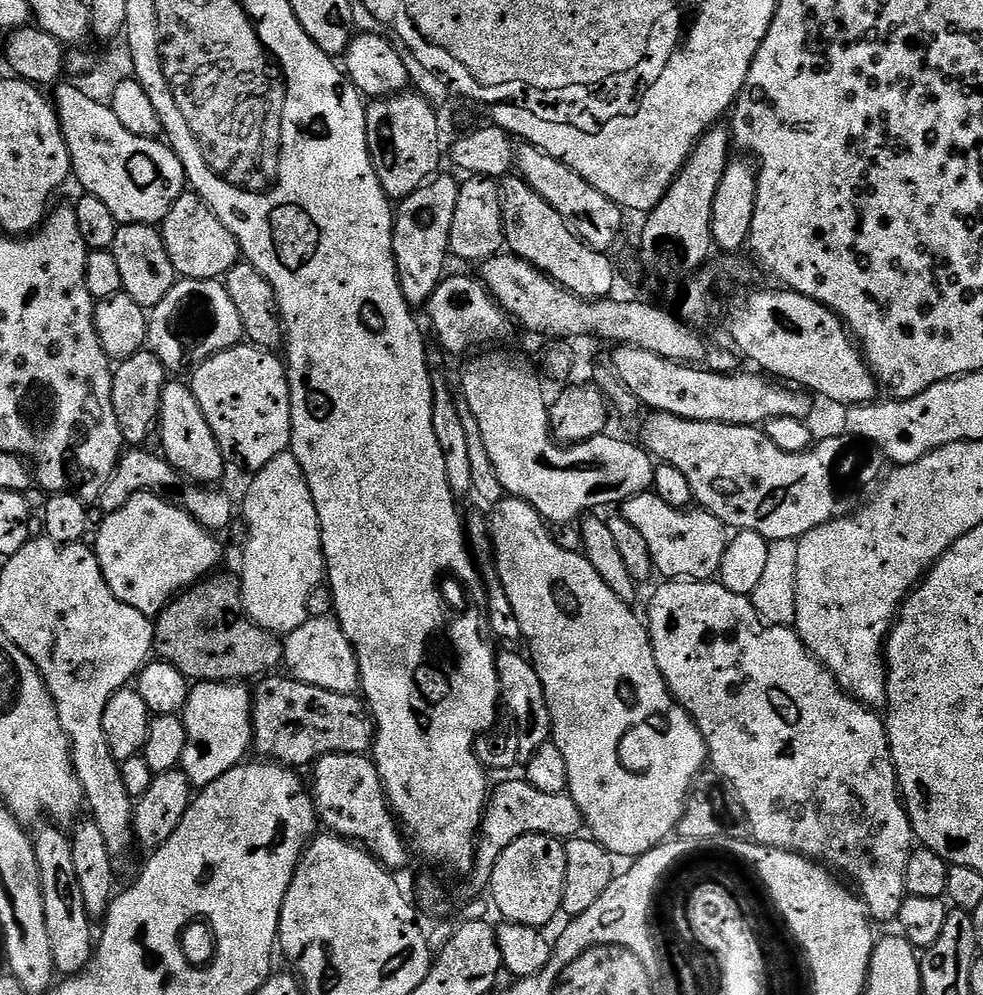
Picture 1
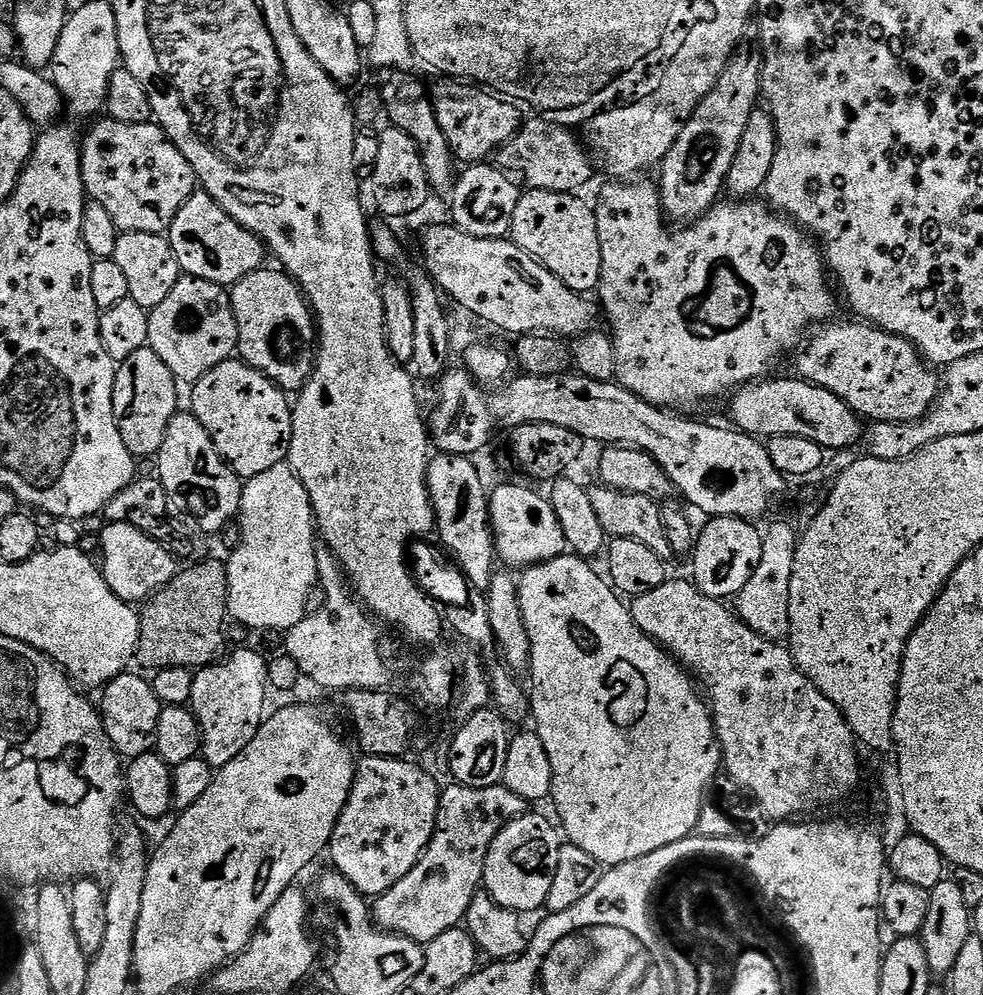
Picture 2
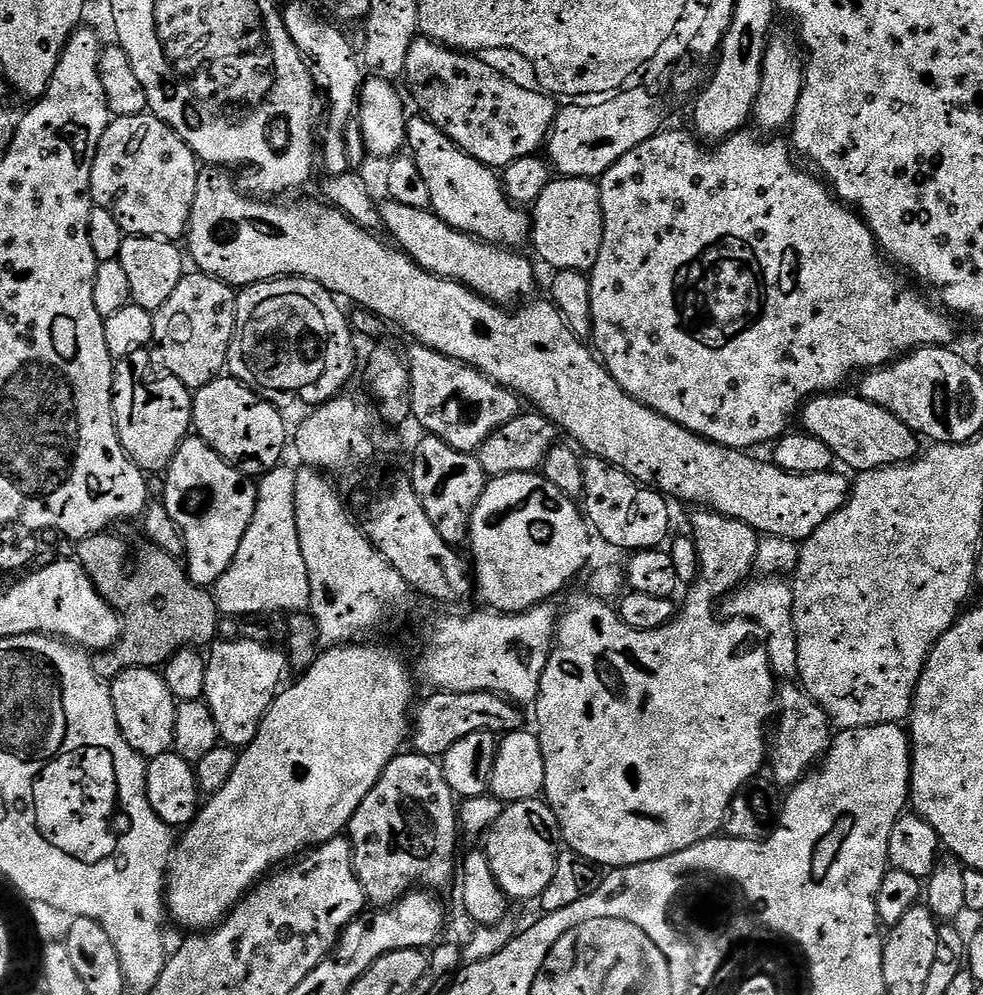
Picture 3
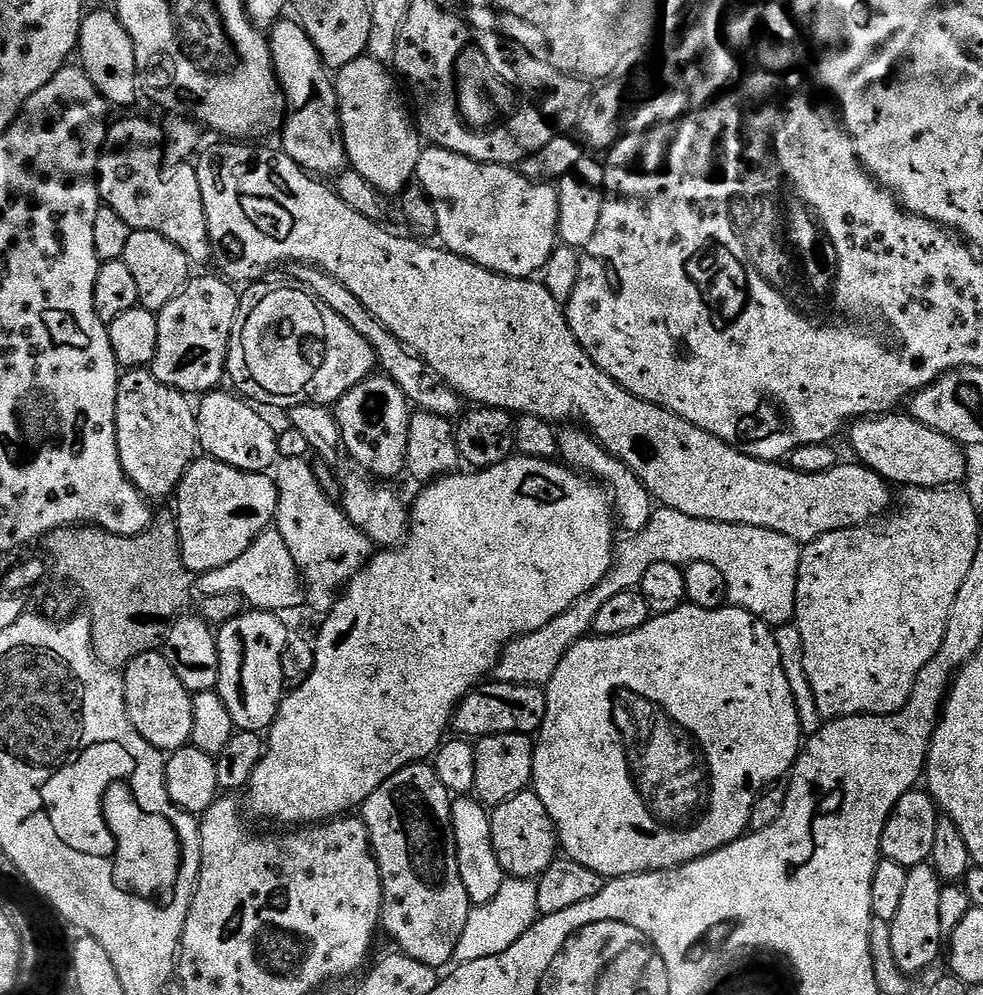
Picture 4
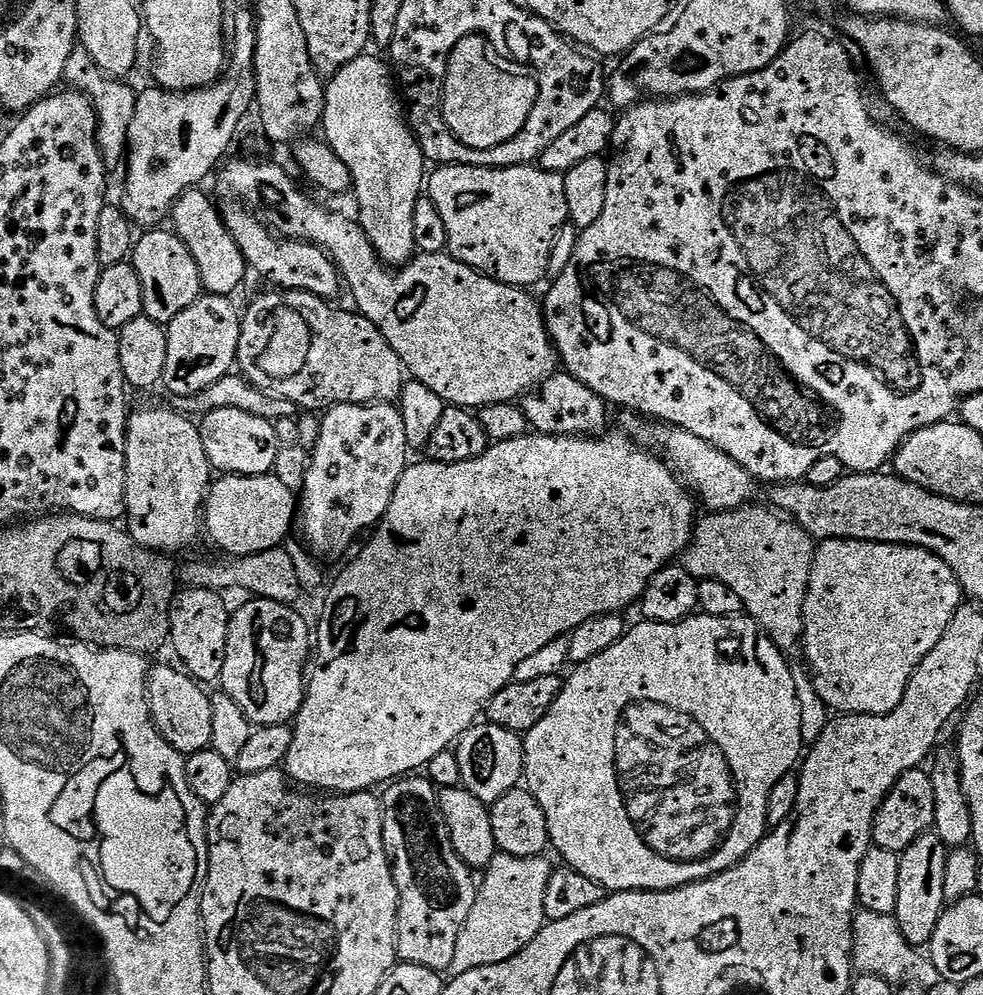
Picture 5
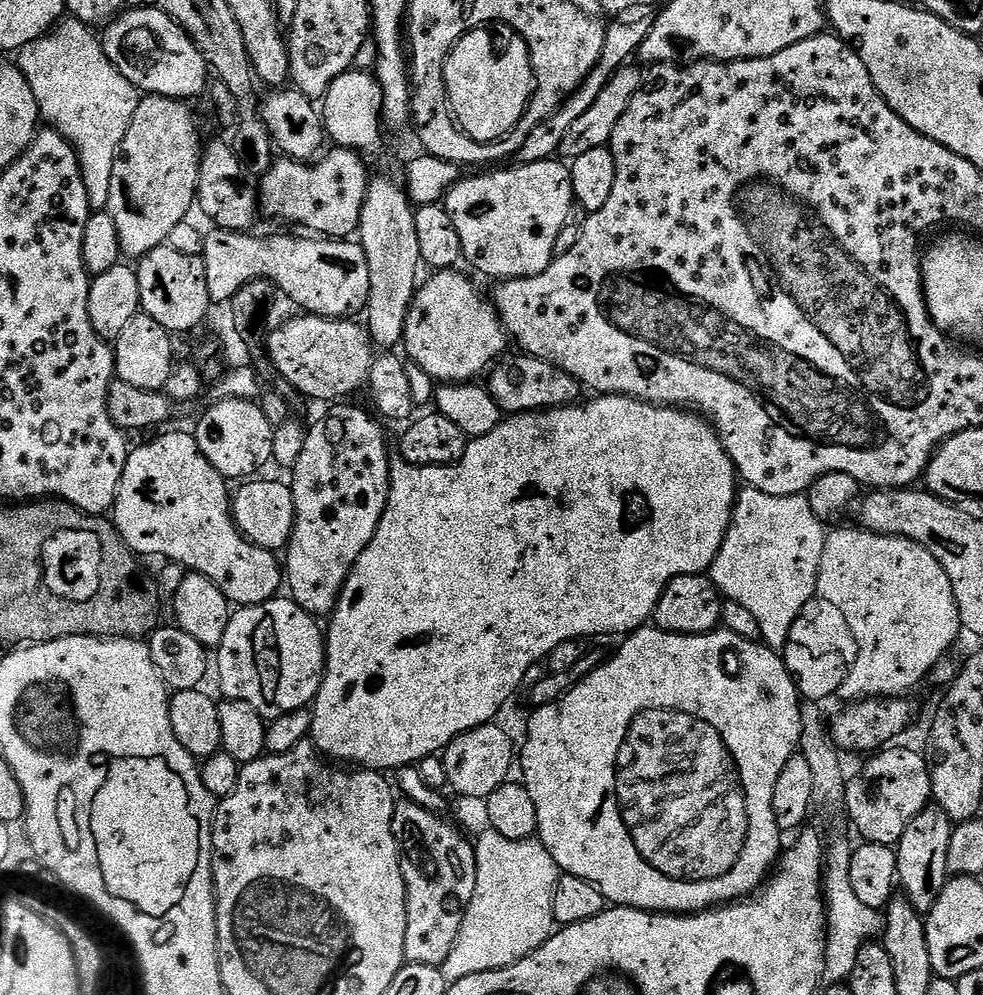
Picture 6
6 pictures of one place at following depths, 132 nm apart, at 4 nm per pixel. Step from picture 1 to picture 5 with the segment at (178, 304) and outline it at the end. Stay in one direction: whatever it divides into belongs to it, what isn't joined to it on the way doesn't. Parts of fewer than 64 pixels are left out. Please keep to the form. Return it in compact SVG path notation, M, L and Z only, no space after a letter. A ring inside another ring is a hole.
M201 294L194 306L186 306L178 318L166 325L168 345L162 384L172 391L173 397L196 396L237 367L236 351L240 341L242 312L232 302L226 296Z

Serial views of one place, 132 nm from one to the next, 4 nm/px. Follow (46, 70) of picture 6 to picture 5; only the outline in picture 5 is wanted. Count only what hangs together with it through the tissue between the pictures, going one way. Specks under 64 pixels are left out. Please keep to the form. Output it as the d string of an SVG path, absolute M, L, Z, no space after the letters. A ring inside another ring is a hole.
M76 46L66 62L63 79L72 83L69 84L75 91L83 92L92 100L96 108L96 138L100 142L100 153L104 156L104 166L109 170L123 165L126 160L128 147L128 131L130 122L134 118L136 109L137 89L132 89L128 82L120 78L113 78L90 58L90 54L83 46Z

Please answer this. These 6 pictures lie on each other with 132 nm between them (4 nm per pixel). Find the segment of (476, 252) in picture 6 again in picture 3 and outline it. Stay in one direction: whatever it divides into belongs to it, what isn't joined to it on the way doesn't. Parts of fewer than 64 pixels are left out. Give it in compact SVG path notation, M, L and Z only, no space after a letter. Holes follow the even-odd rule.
M427 118L408 120L407 147L429 187L431 211L452 228L485 240L487 244L520 246L530 236L530 216L508 199L501 177L492 168L459 148L447 134Z

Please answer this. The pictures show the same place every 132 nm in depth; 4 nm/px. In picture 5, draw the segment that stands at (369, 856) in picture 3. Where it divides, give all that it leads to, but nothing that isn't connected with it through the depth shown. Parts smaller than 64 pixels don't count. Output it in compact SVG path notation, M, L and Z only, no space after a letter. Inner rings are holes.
M409 774L395 782L389 783L382 792L384 806L384 848L388 851L388 858L392 861L394 882L398 886L398 922L396 923L396 955L405 964L426 966L426 970L444 974L448 972L450 962L454 962L454 949L458 947L458 934L462 934L462 926L466 926L466 918L470 918L470 910L476 901L478 880L473 869L458 858L458 850L454 850L454 842L450 842L450 830L446 826L444 816L440 813L440 793L427 775Z

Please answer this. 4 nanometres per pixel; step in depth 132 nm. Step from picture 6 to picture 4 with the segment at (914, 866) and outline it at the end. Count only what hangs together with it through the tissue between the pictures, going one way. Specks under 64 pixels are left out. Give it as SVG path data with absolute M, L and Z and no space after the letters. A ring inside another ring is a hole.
M931 863L920 864L911 869L906 880L906 891L902 894L902 906L898 906L898 914L890 921L890 948L894 950L894 962L906 973L924 972L940 956L940 947L945 947L946 934L942 930L942 914L940 913L940 890L942 881Z

